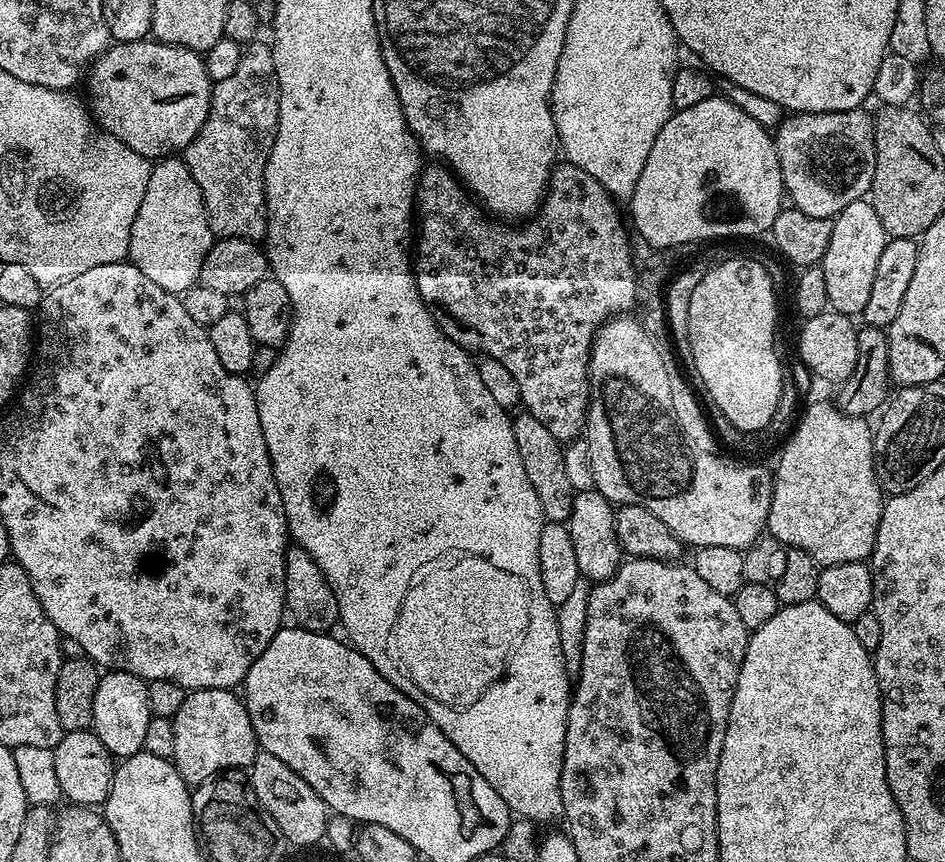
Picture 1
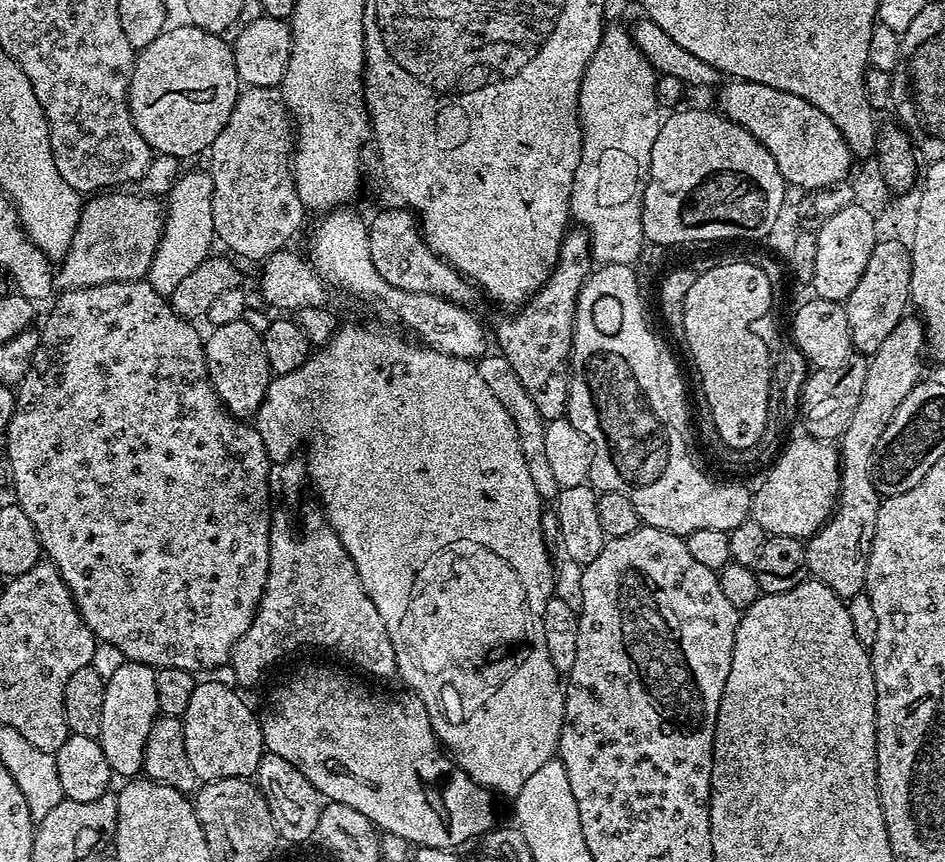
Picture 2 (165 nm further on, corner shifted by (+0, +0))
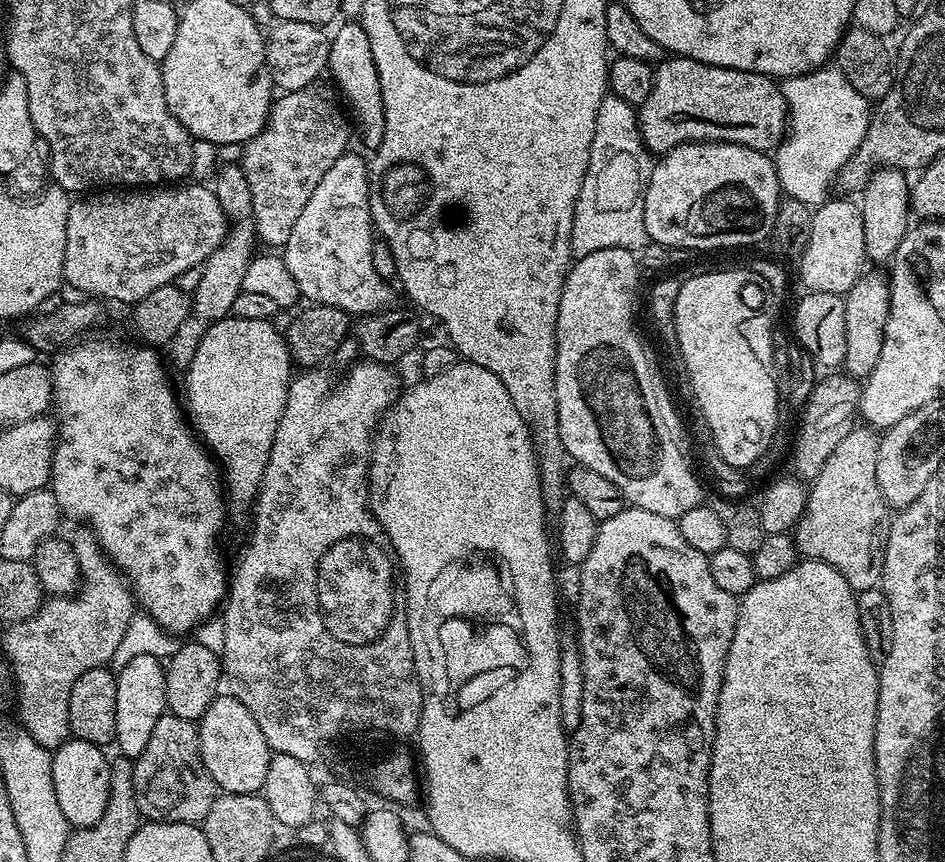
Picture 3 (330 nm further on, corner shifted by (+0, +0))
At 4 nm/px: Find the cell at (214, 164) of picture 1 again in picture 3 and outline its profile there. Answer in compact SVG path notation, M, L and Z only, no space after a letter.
M313 82L302 90L277 95L273 99L263 130L243 145L244 157L239 157L238 163L244 171L247 185L250 186L252 221L256 223L256 235L263 243L265 240L268 244L282 246L287 242L290 230L294 230L294 222L298 222L298 214L302 214L306 202L310 202L310 194L314 194L314 186L322 182L322 174L326 174L326 170L330 170L330 166L338 162L343 152L349 151L350 120L337 93L329 88L324 82Z

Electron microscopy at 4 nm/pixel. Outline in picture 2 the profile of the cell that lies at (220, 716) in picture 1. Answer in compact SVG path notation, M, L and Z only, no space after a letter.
M209 678L201 679L196 685L194 694L190 694L190 703L186 705L182 719L186 758L190 760L190 770L194 770L197 781L252 778L256 775L258 762L266 751L264 739L258 716L252 713L251 706L239 694L241 695L237 689L227 689L226 686L220 686Z

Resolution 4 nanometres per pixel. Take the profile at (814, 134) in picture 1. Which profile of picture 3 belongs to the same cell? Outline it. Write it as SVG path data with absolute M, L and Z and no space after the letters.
M672 56L671 58L665 59L663 63L655 69L654 75L655 80L653 82L653 88L650 90L650 94L646 98L644 104L641 104L638 108L640 137L644 139L644 145L648 147L649 153L663 154L683 144L694 144L698 140L721 140L727 144L737 144L738 146L753 148L759 152L771 153L780 145L780 141L783 140L786 135L786 129L788 127L788 107L786 106L786 98L782 94L780 84L777 83L773 77L764 74L756 74L755 72L747 72L746 70L730 70L729 68L710 66L709 64L698 62L697 60L691 60L685 56Z

